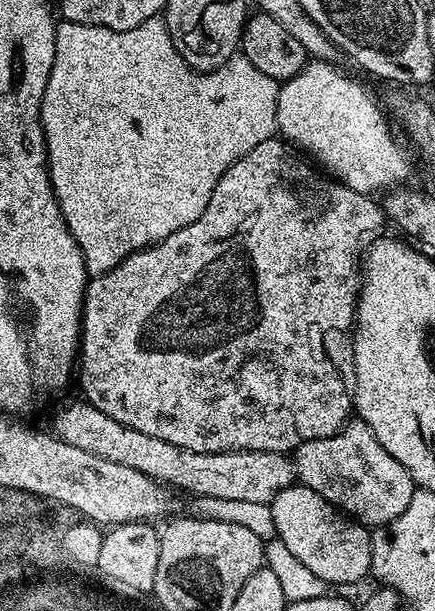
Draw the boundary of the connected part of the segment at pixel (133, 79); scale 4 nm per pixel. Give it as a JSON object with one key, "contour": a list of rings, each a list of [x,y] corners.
{"contour":[[[160,16],[150,18],[146,22],[142,22],[142,26],[134,26],[134,30],[126,30],[119,32],[118,30],[110,30],[102,26],[94,26],[93,24],[75,24],[69,20],[57,23],[56,25],[56,65],[52,67],[50,78],[46,82],[46,90],[44,97],[40,103],[40,121],[44,127],[44,141],[48,147],[48,173],[52,179],[52,189],[56,195],[58,206],[64,215],[66,226],[70,230],[70,234],[76,239],[76,244],[82,250],[84,255],[84,265],[88,267],[92,276],[102,276],[109,272],[114,266],[118,266],[130,254],[140,252],[143,248],[148,248],[152,244],[159,244],[161,240],[166,239],[170,234],[174,234],[178,230],[182,230],[182,226],[190,226],[190,222],[194,222],[202,214],[202,210],[206,210],[206,206],[210,202],[210,198],[214,194],[214,186],[218,186],[218,182],[222,178],[222,174],[226,174],[226,170],[235,160],[241,160],[250,150],[254,150],[254,146],[258,146],[258,142],[266,142],[273,139],[277,135],[276,115],[278,114],[278,94],[280,93],[280,84],[274,78],[270,78],[270,74],[262,74],[262,70],[258,70],[254,66],[254,62],[250,62],[243,54],[231,56],[230,59],[218,66],[215,72],[195,72],[189,64],[182,58],[182,54],[178,54],[178,50],[174,46],[174,42],[170,38],[168,28],[164,24]]]}

